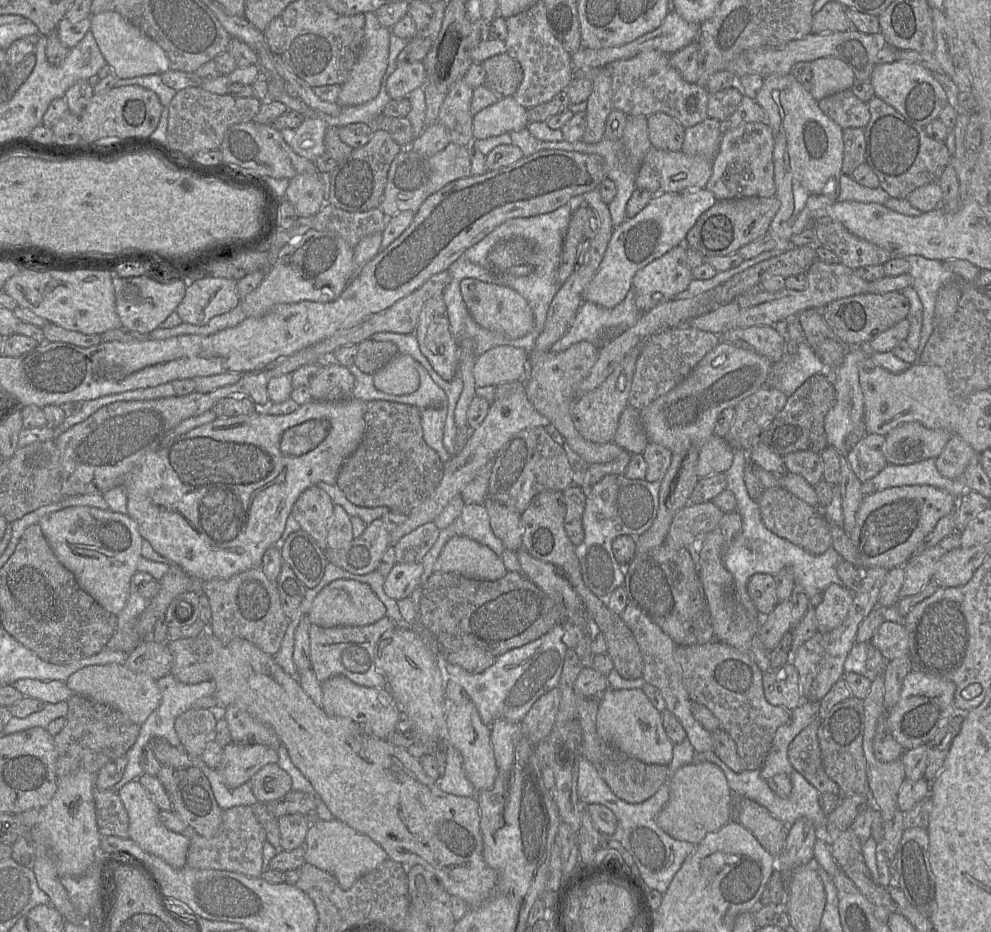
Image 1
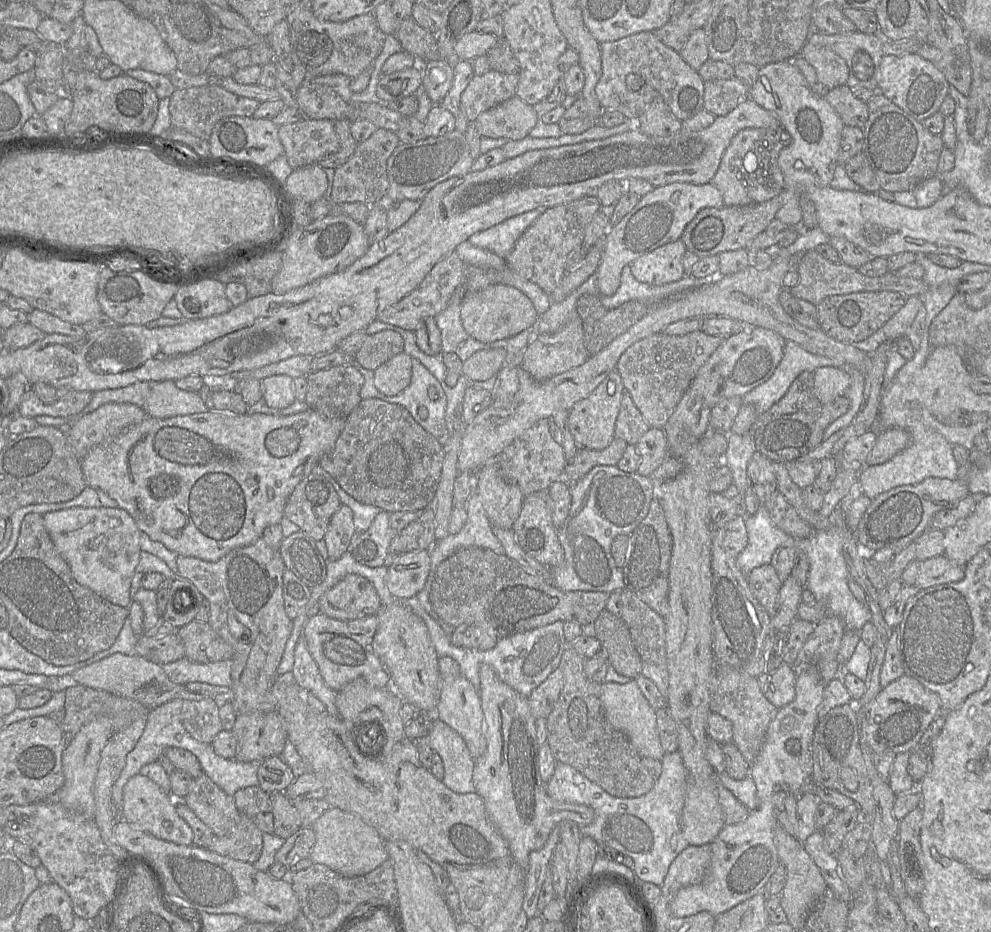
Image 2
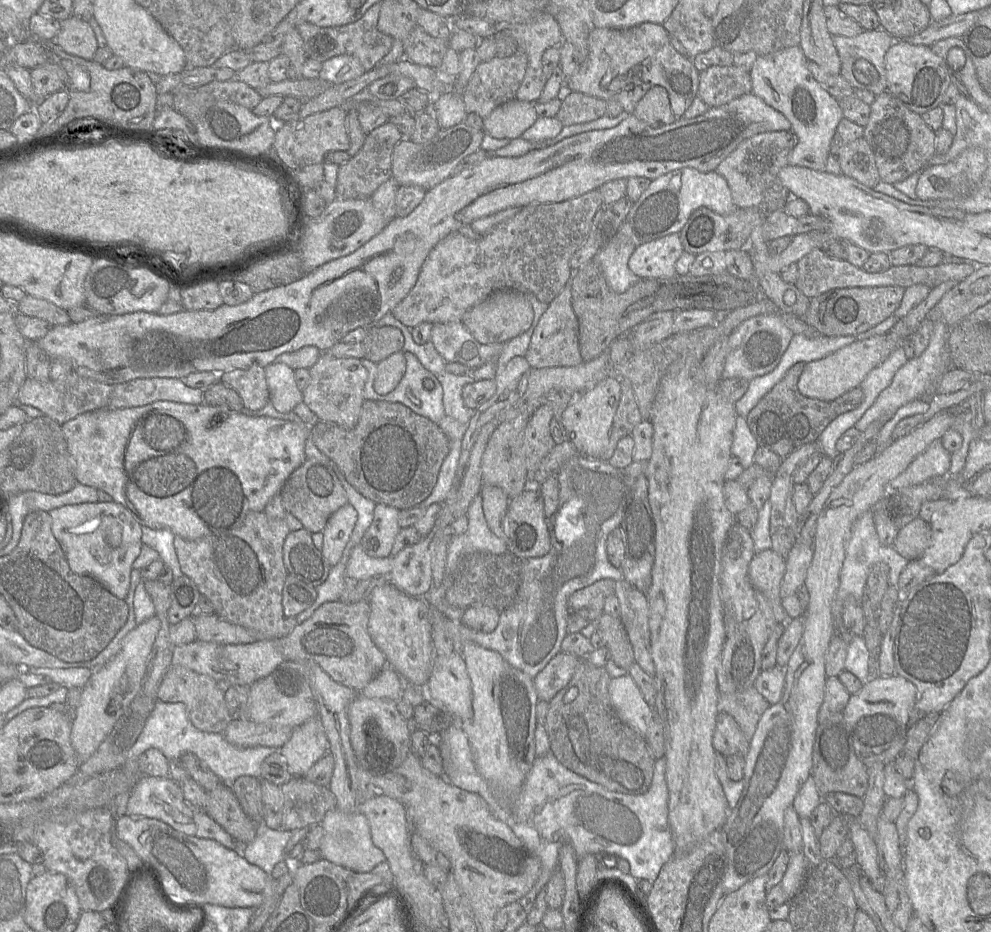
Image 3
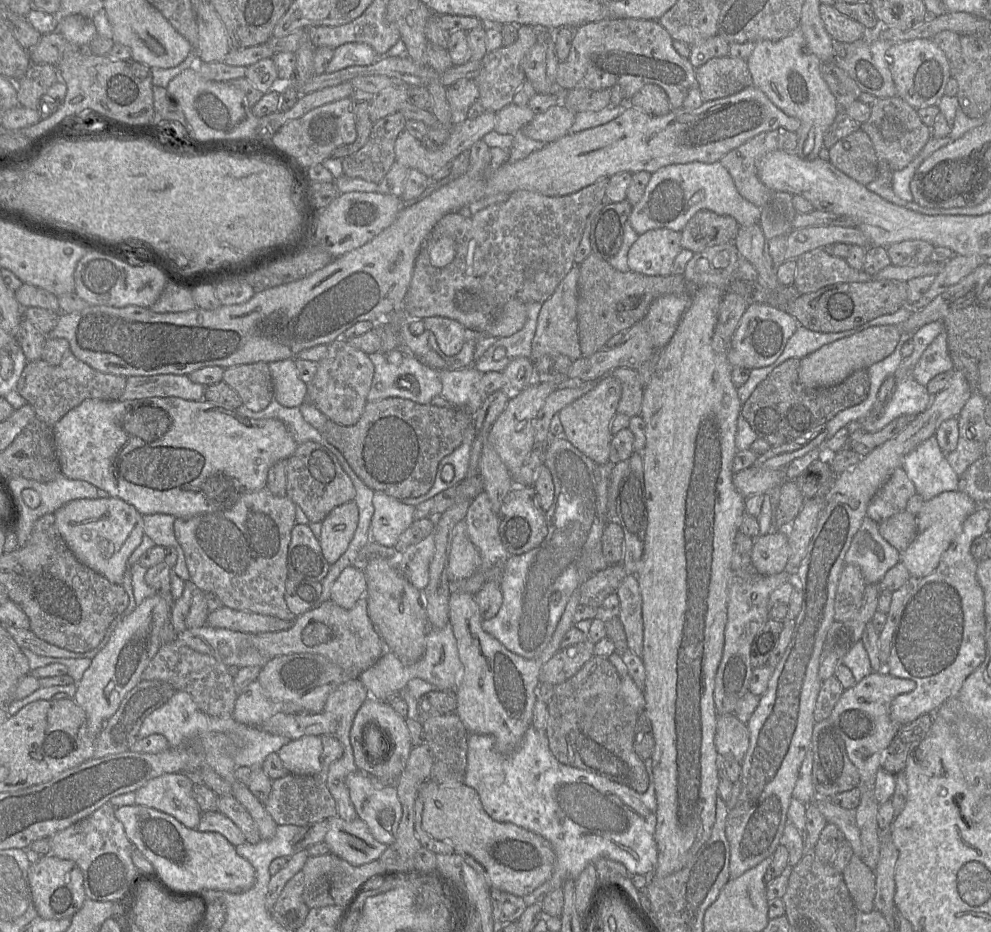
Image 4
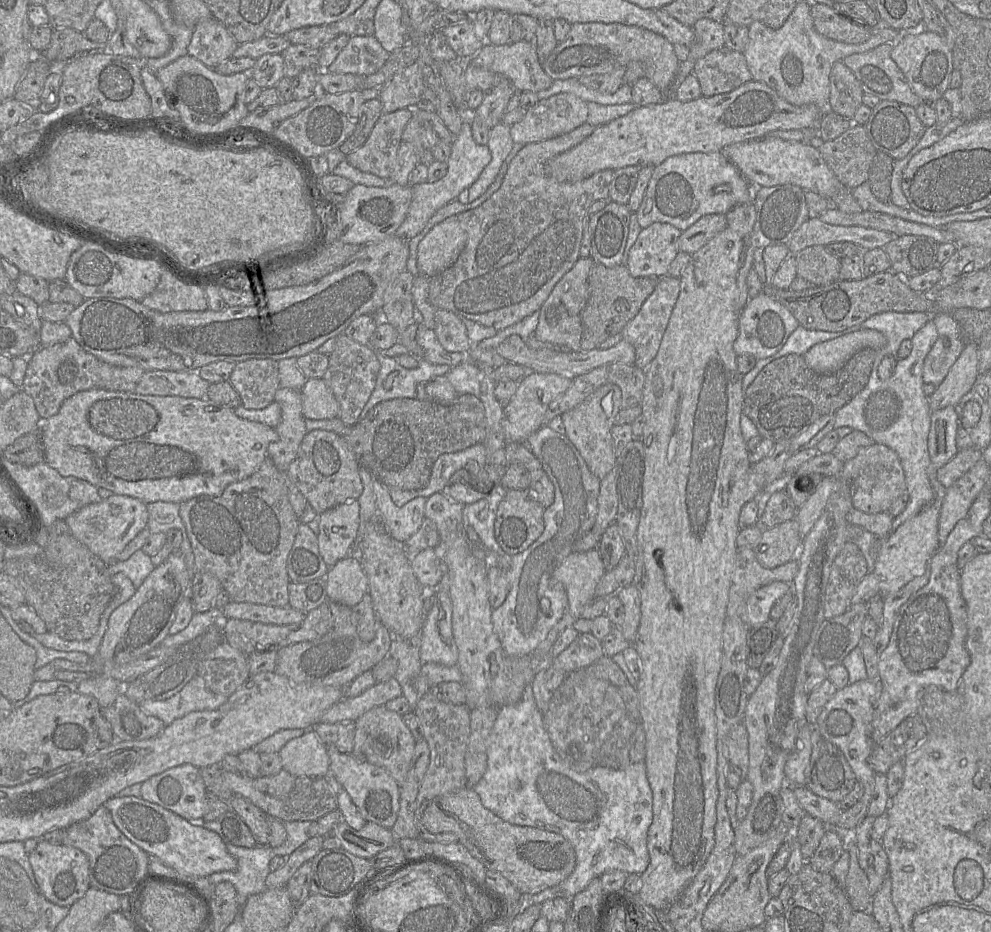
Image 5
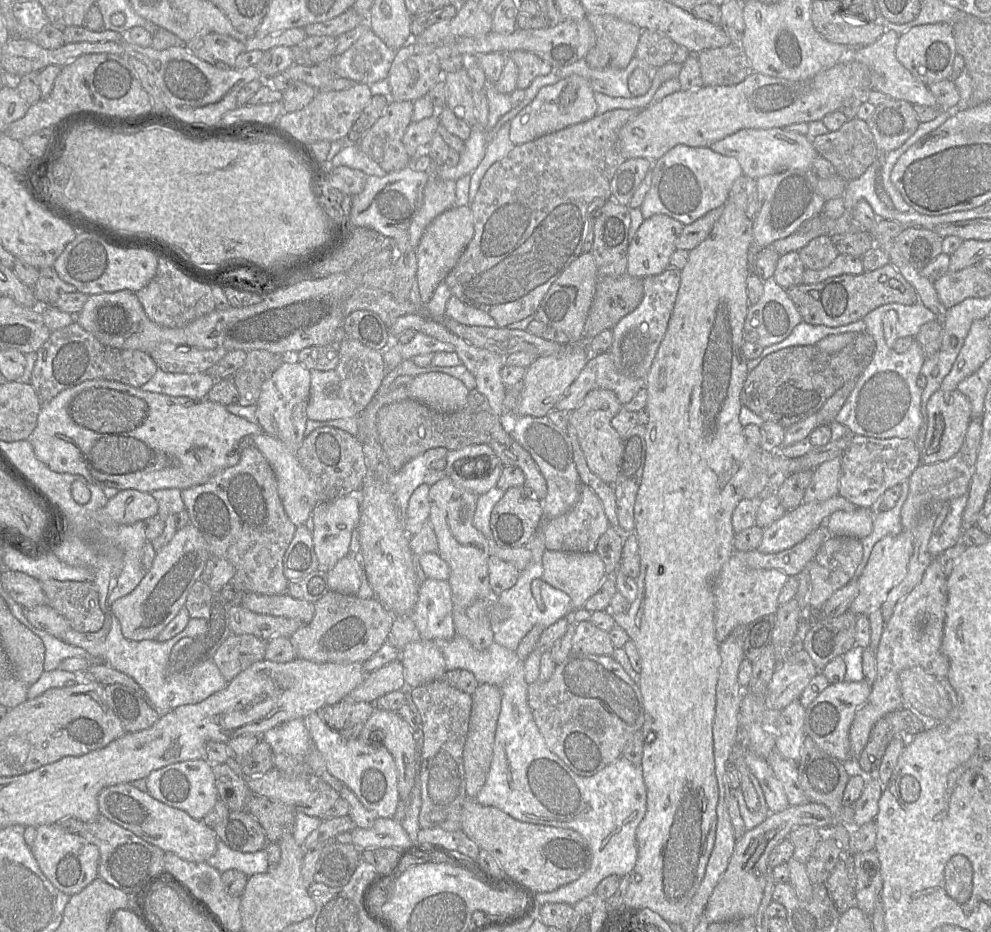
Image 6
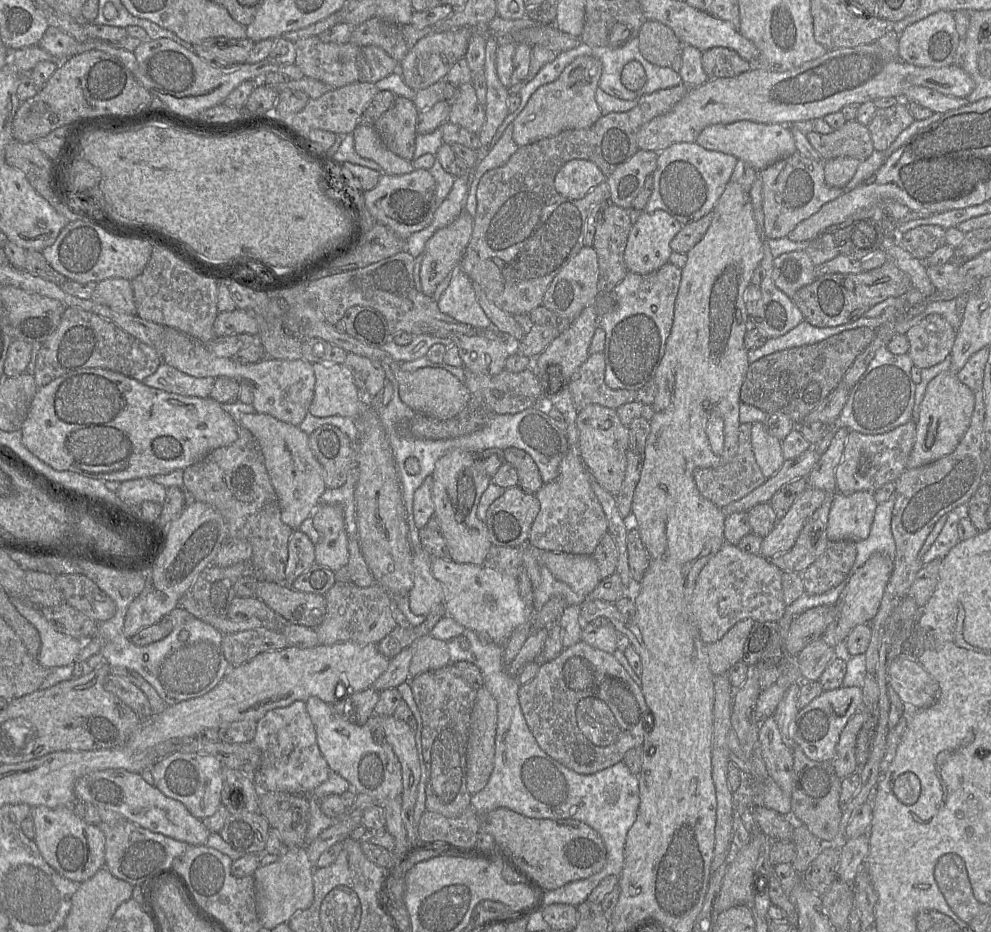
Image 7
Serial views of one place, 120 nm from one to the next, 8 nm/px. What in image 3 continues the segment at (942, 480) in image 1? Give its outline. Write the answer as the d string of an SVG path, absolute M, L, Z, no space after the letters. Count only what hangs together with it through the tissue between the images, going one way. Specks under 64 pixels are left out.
M936 439L888 483L888 489L904 488L946 476L949 474L950 463L951 453L943 447L941 439Z

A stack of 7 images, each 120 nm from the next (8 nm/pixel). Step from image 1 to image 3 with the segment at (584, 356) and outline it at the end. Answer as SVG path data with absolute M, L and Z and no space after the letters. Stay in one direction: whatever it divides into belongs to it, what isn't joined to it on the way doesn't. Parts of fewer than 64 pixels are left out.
M570 285L565 286L548 304L532 334L524 357L532 369L569 367L582 363L579 351L579 322L572 308Z

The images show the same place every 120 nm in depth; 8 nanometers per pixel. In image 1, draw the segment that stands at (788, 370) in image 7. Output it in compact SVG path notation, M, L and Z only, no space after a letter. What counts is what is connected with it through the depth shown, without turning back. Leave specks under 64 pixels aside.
M824 373L812 375L787 398L784 408L764 427L757 440L782 458L795 451L820 453L827 446L824 419L835 400L836 392L828 377Z

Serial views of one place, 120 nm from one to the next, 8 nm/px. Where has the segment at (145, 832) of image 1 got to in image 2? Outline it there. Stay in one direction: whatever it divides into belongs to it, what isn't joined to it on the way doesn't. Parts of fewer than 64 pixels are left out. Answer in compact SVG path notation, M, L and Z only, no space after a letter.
M137 774L131 777L123 788L122 817L127 823L158 839L183 846L193 845L193 831L178 815L176 804L177 801L171 793L163 791L150 778Z

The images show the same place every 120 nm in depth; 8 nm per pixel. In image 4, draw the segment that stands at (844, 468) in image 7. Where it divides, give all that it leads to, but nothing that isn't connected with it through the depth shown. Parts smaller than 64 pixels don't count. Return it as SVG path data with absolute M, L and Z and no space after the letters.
M897 467L871 499L866 516L879 524L905 511L907 501L916 494L916 489L903 468Z

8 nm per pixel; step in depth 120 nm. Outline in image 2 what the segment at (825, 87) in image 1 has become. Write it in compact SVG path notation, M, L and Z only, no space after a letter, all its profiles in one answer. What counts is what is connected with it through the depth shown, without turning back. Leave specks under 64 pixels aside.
M808 41L801 56L815 69L818 81L829 89L846 85L849 71L846 62L832 50Z

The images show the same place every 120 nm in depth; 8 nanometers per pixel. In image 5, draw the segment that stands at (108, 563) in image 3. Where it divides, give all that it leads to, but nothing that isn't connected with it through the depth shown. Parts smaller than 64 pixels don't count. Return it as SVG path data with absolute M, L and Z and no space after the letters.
M114 494L101 502L81 507L65 522L78 541L109 565L117 561L126 545L147 527L148 519L147 504L131 496Z

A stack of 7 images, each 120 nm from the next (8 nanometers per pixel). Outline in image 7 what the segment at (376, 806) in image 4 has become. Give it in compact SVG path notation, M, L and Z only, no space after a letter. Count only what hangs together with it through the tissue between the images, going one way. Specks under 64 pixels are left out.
M310 697L305 703L315 728L318 747L332 772L347 780L358 793L371 796L376 803L401 796L401 764L388 743L376 742L366 724L360 726L345 720L319 698Z

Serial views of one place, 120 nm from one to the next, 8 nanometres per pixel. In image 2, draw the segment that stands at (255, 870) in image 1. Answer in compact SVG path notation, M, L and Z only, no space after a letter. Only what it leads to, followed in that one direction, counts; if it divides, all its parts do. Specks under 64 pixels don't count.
M240 813L240 820L235 828L223 837L214 835L206 849L221 856L253 864L262 853L262 834L253 821Z

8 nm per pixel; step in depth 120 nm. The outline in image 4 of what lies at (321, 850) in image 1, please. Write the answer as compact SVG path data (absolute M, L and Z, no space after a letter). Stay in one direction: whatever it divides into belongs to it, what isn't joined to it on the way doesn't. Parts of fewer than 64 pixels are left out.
M337 815L328 819L328 823L324 842L328 845L330 853L353 866L379 860L388 847L373 837L367 824L359 817L346 821Z

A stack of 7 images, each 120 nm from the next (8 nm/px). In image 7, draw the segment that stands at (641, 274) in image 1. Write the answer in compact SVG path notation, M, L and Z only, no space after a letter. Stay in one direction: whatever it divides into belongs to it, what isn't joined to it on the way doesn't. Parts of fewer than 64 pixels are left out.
M663 210L640 212L628 236L624 262L629 272L649 274L669 262L670 242L683 225Z

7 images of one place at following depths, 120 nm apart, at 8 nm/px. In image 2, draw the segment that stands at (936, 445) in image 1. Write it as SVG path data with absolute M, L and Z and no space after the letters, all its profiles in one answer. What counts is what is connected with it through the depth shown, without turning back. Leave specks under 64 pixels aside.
M891 427L877 434L875 444L866 457L867 466L887 462L910 444L910 434L903 428Z

